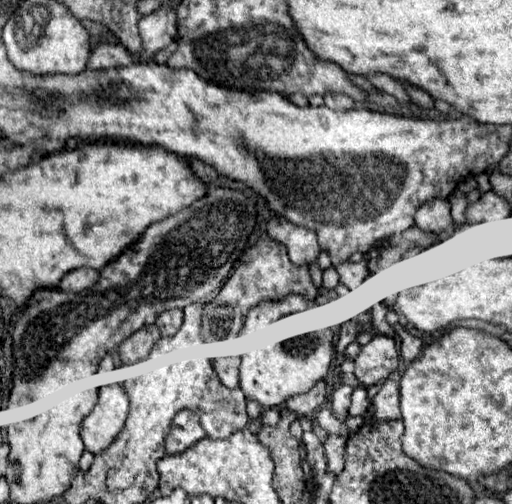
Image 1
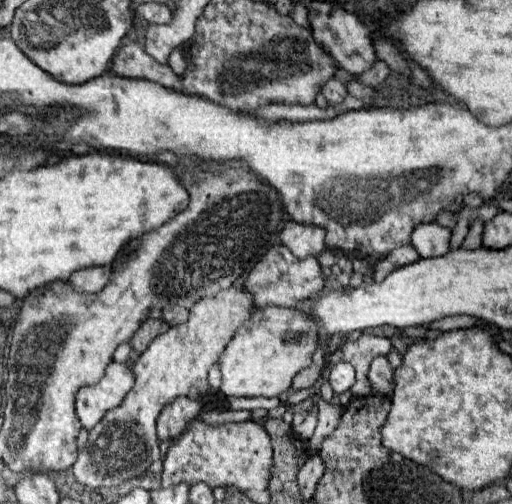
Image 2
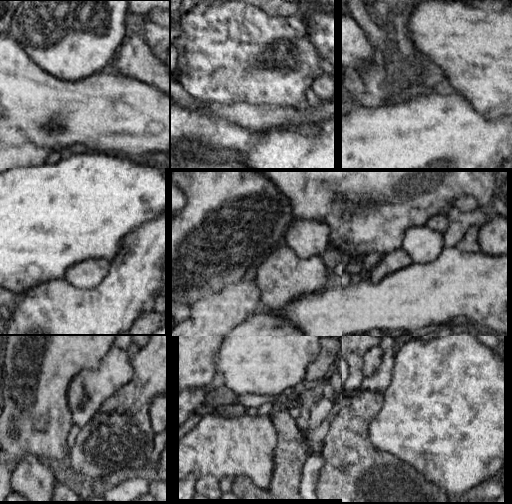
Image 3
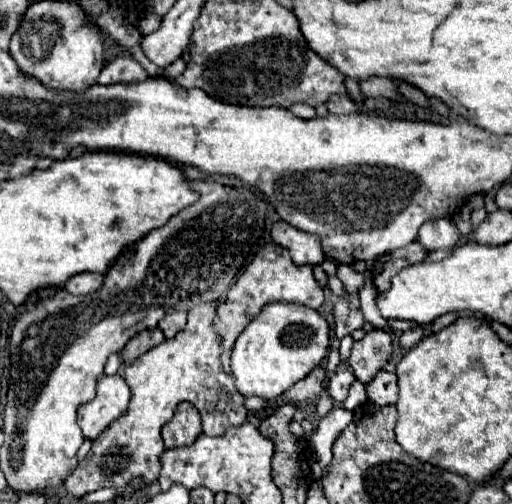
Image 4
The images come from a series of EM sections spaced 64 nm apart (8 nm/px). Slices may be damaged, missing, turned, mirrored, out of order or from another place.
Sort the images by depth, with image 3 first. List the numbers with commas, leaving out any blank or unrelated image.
3, 2, 4, 1

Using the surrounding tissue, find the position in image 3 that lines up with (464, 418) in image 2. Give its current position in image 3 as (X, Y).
(456, 415)

